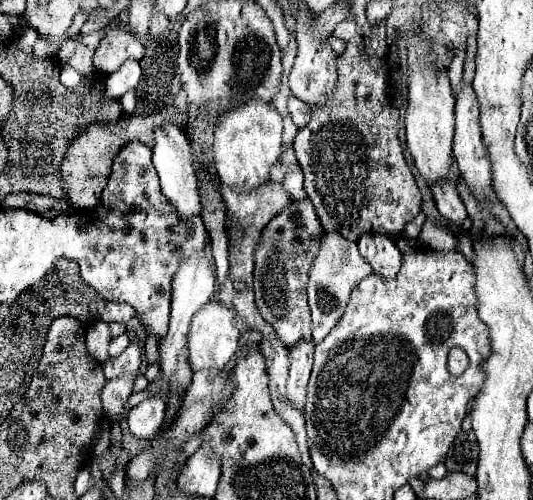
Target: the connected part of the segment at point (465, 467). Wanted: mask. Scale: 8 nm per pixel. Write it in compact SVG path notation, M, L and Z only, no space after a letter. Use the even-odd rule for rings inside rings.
M460 432L454 444L448 450L446 468L448 472L464 472L468 476L476 476L476 462L478 462L478 444L474 432Z

